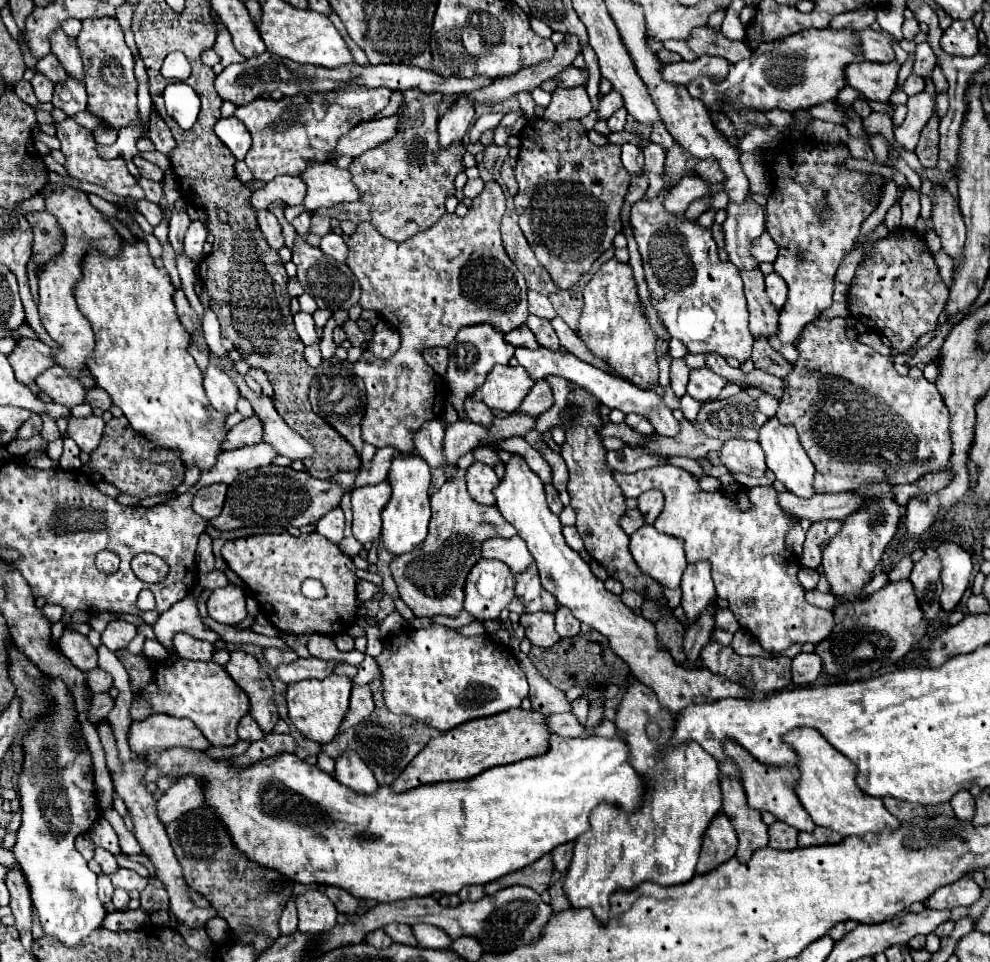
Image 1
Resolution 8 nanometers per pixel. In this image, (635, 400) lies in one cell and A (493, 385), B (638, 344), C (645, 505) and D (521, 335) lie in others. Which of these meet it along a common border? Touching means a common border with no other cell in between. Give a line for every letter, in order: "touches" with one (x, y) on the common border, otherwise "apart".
A: touches (527, 373)
B: touches (630, 382)
C: apart
D: touches (527, 347)

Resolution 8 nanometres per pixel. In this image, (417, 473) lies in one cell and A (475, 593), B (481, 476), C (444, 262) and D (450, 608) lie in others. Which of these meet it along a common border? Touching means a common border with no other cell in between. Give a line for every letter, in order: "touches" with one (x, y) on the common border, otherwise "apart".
A: apart
B: apart
C: touches (406, 452)
D: touches (425, 536)

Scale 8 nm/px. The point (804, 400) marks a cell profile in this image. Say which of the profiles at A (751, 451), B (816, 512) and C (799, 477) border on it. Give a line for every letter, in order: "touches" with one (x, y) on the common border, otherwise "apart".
A: apart
B: touches (834, 492)
C: touches (803, 449)

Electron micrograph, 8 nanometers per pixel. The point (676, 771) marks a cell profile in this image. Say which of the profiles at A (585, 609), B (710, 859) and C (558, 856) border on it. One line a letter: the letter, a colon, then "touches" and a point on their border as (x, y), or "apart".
A: touches (656, 696)
B: touches (702, 841)
C: touches (571, 857)

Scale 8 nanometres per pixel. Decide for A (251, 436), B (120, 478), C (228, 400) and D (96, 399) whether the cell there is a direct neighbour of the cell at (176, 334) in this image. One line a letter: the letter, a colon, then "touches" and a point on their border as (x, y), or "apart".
A: touches (224, 441)
B: touches (152, 443)
C: touches (208, 398)
D: touches (106, 392)

